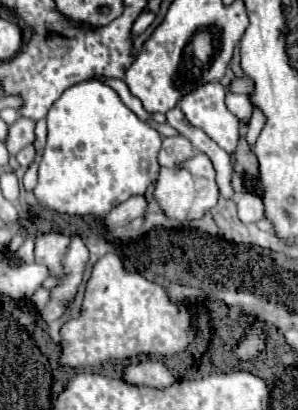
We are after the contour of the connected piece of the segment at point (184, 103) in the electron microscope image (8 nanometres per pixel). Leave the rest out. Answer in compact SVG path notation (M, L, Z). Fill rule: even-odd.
M207 83L179 101L179 109L187 121L203 129L223 151L235 153L239 141L239 121L225 107L225 87L221 83Z

